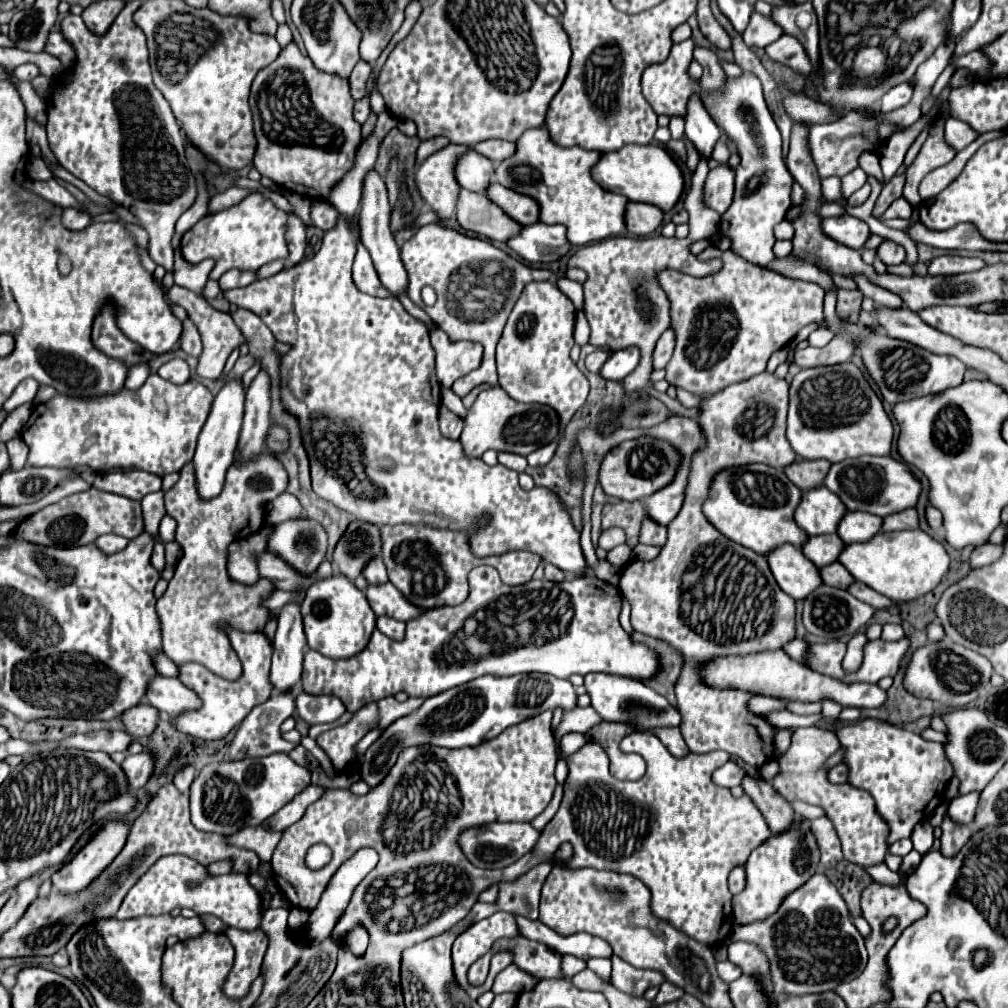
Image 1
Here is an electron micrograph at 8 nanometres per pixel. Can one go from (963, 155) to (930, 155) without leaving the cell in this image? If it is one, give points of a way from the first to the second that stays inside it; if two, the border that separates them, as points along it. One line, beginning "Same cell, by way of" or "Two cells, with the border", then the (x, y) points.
Two cells, with the border (922, 201), (918, 189), (925, 176), (951, 162), (958, 151)

